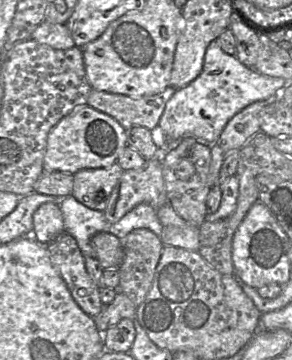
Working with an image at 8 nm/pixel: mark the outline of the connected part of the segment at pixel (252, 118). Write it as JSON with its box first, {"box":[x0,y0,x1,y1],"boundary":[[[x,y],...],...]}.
{"box":[209,101,268,184],"boundary":[[[257,101],[238,112],[225,126],[219,138],[211,145],[209,184],[218,184],[221,166],[227,154],[241,149],[260,132],[261,112],[268,101]]]}

